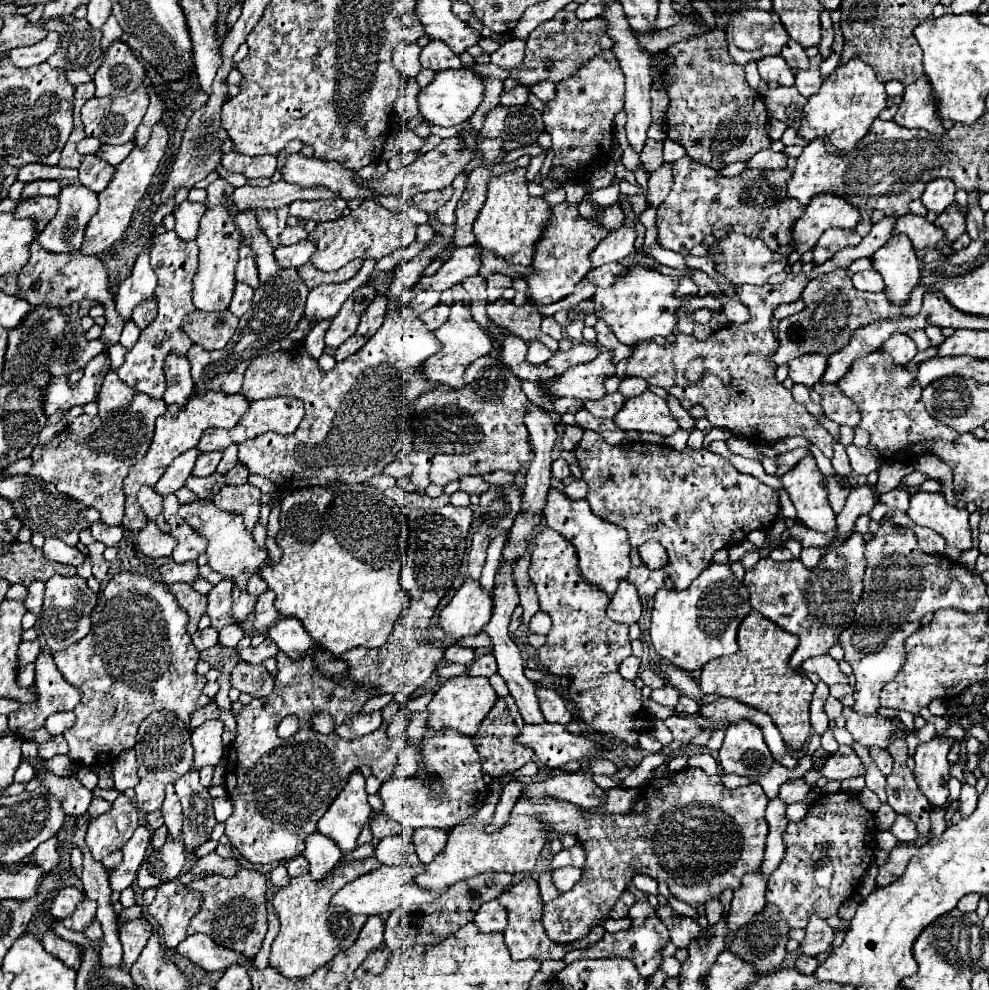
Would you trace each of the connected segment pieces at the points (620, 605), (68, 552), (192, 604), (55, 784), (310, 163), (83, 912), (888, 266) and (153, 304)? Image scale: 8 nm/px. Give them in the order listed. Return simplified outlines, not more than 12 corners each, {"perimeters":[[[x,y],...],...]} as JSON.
{"perimeters":[[[622,580],[608,604],[608,618],[630,626],[640,620],[636,588]],[[48,538],[44,556],[52,562],[80,566],[86,556],[58,538]],[[174,584],[180,608],[190,618],[188,634],[198,630],[208,598],[190,584]],[[46,770],[36,778],[62,802],[68,818],[88,810],[92,792],[76,776]],[[286,158],[282,176],[298,186],[328,186],[346,200],[376,198],[338,162]],[[88,896],[72,914],[72,930],[84,932],[96,914],[96,902]],[[904,234],[872,254],[886,296],[906,304],[920,282],[920,262]],[[156,296],[132,310],[132,322],[144,330],[158,312]]]}

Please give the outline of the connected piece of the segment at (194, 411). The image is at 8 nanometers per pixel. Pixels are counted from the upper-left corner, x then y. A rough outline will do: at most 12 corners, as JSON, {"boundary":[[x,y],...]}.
{"boundary":[[204,392],[156,420],[146,458],[126,480],[122,528],[142,530],[138,490],[208,428],[232,428],[248,410],[242,394]]}

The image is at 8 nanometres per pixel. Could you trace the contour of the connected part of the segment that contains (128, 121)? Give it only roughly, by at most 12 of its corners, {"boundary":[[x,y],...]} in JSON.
{"boundary":[[144,86],[82,108],[86,136],[128,144],[148,108]]}

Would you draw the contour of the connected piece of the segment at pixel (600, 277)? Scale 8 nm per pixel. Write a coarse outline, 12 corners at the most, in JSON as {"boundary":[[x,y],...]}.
{"boundary":[[604,264],[586,274],[600,288],[614,284],[626,268],[622,264]]}

